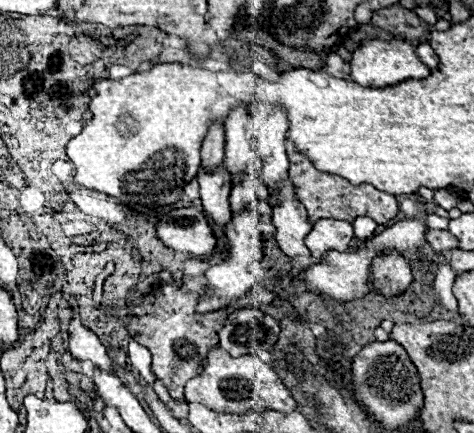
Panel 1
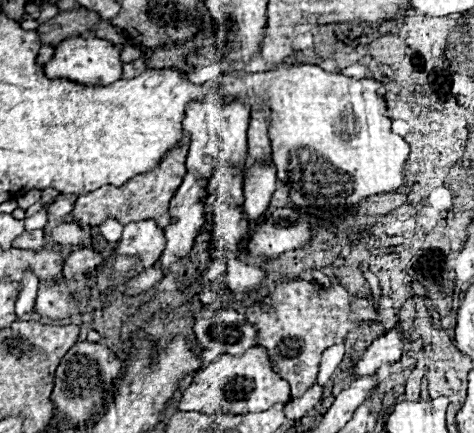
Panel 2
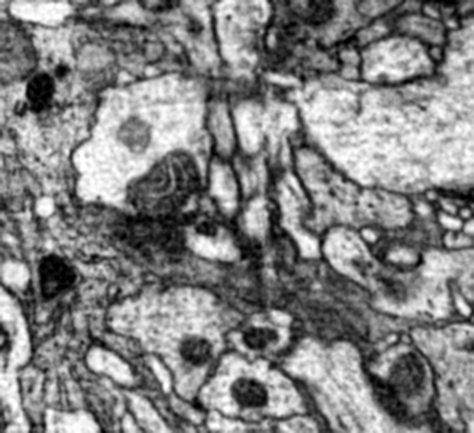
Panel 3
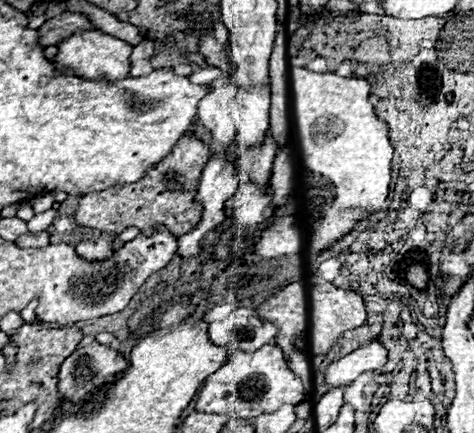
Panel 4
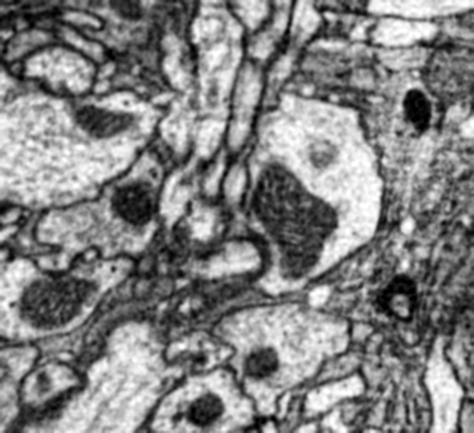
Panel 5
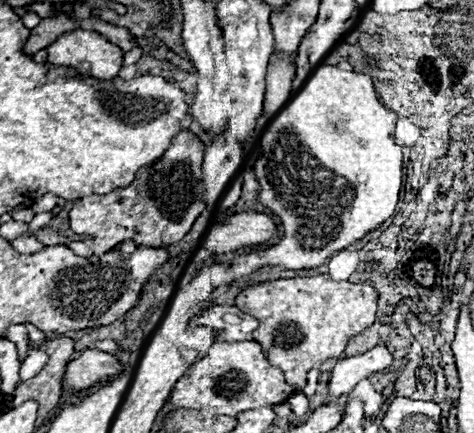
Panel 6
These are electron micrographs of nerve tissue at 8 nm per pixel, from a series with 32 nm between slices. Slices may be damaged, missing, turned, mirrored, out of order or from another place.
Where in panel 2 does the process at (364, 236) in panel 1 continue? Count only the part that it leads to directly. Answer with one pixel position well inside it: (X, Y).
(111, 229)

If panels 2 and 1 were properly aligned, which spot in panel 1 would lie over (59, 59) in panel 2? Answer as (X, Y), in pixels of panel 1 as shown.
(414, 59)

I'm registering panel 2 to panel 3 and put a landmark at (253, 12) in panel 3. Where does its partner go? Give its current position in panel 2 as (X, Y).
(226, 8)

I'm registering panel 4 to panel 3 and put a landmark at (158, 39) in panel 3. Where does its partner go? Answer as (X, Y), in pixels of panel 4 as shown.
(311, 32)

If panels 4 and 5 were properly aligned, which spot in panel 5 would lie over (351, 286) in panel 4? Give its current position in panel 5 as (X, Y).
(338, 312)

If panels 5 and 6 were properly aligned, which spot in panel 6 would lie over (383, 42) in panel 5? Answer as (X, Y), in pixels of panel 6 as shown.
(389, 7)

